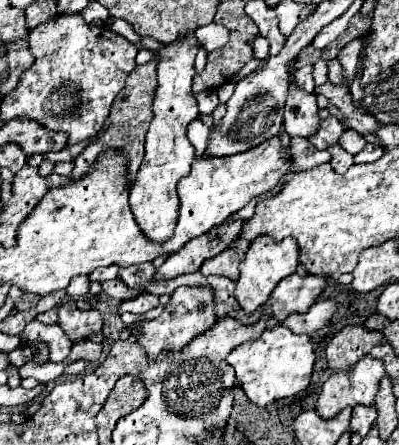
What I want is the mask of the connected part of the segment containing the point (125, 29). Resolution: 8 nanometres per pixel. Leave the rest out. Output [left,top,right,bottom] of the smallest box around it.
[110,19,144,50]

